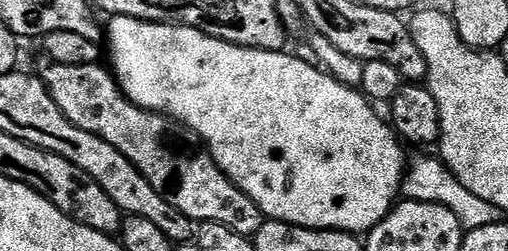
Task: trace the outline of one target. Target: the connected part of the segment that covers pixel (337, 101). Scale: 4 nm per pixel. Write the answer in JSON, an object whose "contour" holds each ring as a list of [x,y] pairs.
{"contour":[[[114,16],[107,24],[107,52],[113,55],[112,71],[115,73],[121,91],[131,102],[149,112],[161,112],[172,120],[185,124],[201,137],[212,152],[215,162],[223,174],[243,194],[247,194],[261,208],[262,217],[280,220],[282,224],[294,224],[300,228],[328,228],[335,232],[368,234],[379,221],[398,203],[403,192],[403,181],[407,171],[406,149],[392,123],[376,112],[374,101],[361,90],[344,85],[316,63],[308,64],[297,56],[288,56],[288,51],[265,52],[261,48],[244,48],[226,40],[220,40],[201,32],[198,28],[188,28],[182,24],[156,24],[150,20],[140,20],[130,16]]]}

